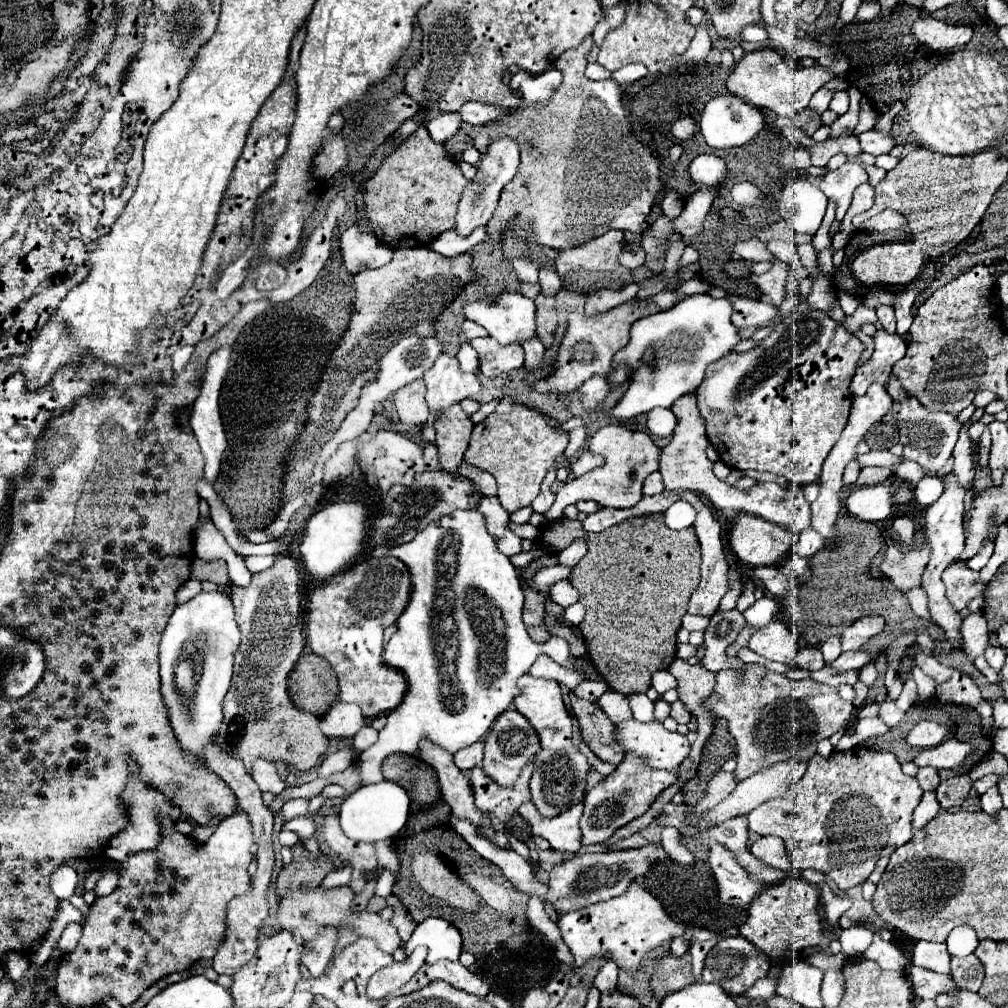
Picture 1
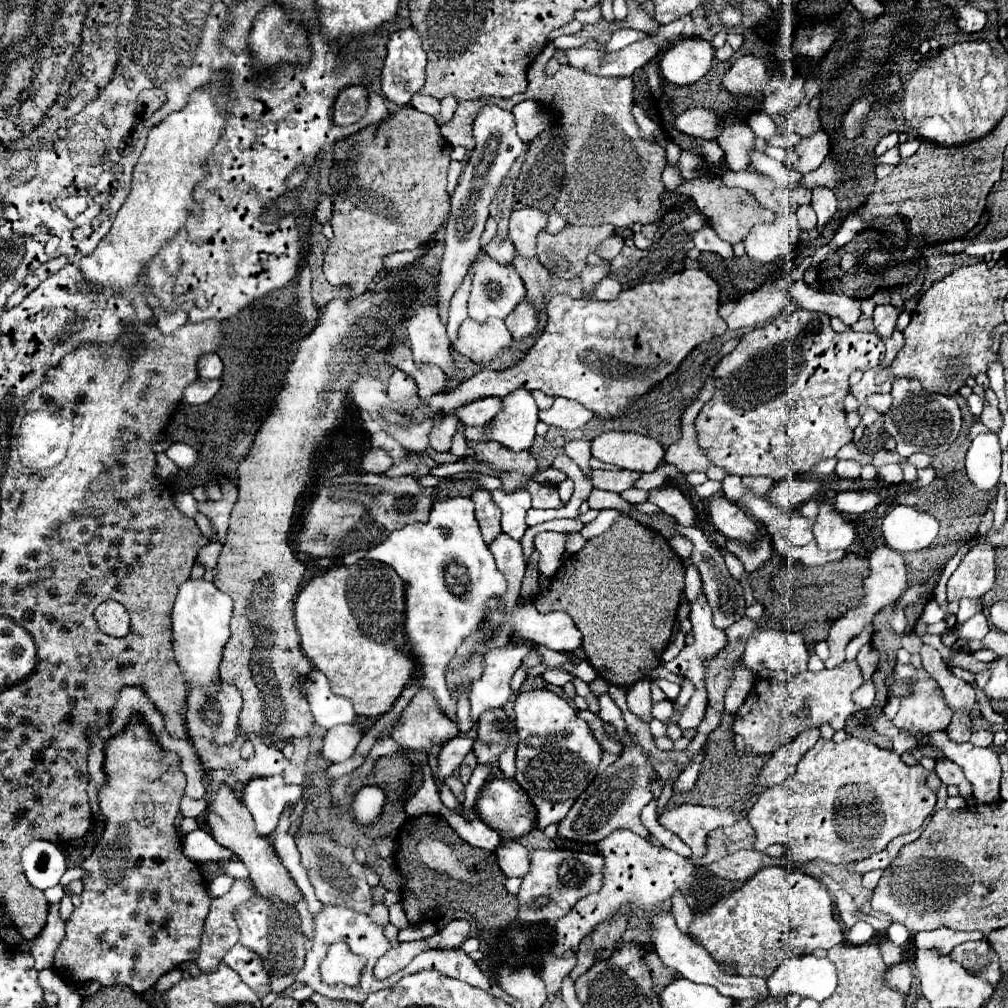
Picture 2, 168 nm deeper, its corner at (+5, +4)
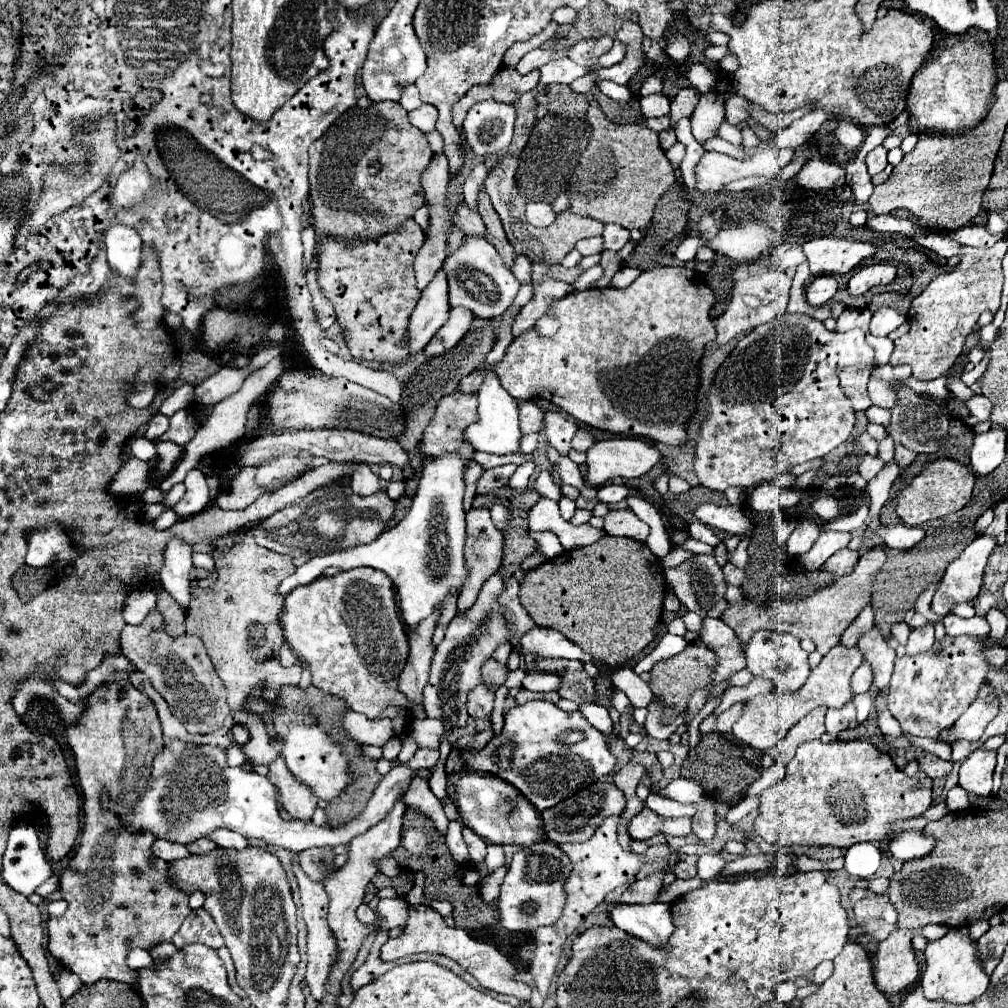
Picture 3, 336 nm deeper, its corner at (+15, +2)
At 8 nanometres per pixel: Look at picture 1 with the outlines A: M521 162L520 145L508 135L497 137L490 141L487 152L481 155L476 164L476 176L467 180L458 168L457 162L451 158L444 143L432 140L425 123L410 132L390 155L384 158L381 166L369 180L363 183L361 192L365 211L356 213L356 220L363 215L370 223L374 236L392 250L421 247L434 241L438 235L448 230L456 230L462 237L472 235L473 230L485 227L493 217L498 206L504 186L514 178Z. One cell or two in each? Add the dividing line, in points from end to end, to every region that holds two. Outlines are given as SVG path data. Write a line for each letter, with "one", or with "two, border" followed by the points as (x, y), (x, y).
A: two, border (469, 180), (460, 192), (456, 205), (454, 216), (455, 228)

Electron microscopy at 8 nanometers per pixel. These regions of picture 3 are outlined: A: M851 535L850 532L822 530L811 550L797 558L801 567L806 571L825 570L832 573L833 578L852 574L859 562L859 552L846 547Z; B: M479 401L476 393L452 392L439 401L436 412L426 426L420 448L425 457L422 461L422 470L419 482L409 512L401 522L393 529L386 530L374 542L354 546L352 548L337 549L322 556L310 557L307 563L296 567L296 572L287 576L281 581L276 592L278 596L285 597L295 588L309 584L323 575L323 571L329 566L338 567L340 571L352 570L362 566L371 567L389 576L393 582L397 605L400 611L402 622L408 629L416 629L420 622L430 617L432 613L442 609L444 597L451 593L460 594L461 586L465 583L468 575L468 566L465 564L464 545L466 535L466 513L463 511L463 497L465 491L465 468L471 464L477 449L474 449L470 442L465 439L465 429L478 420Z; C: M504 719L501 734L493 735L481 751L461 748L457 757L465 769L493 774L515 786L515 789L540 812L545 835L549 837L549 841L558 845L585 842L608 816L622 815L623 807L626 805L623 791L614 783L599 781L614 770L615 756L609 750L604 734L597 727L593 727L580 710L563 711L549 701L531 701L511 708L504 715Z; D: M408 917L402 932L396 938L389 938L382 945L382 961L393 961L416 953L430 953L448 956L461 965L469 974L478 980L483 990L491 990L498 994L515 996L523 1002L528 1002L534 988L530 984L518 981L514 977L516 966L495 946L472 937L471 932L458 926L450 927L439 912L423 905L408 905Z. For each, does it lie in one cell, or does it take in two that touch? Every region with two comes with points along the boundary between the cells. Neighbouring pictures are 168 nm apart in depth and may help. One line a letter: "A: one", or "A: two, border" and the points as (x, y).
A: two, border (846, 547), (842, 547), (835, 552), (822, 565), (822, 568)
B: two, border (424, 456), (457, 451), (470, 459)
C: two, border (598, 781), (585, 786), (573, 795), (566, 797), (540, 813)
D: one

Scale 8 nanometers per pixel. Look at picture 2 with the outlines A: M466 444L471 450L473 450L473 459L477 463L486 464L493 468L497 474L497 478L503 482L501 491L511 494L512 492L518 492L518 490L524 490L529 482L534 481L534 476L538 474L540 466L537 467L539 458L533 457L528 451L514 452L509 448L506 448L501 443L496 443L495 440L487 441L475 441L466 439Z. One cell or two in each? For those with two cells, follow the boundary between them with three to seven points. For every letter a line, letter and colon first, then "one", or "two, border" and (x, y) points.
A: one

